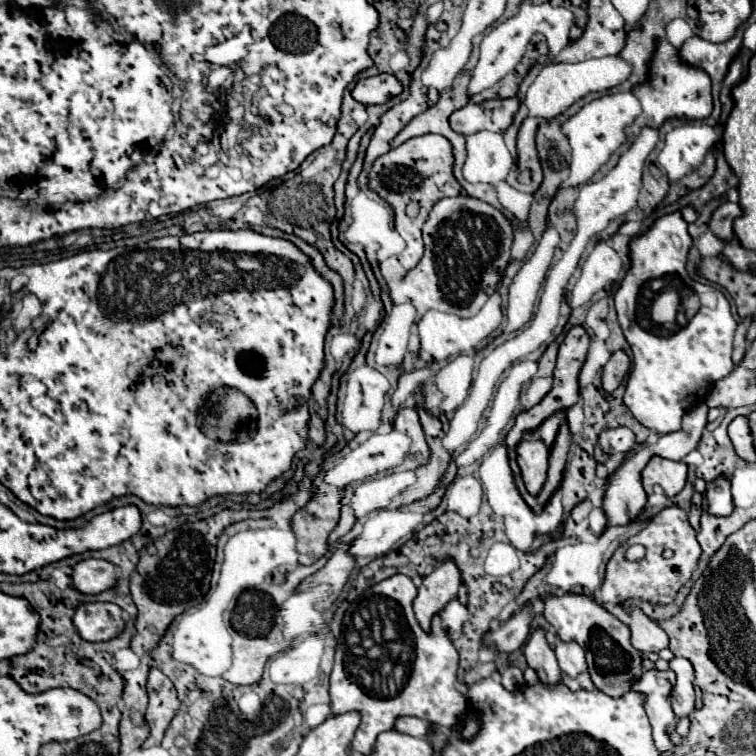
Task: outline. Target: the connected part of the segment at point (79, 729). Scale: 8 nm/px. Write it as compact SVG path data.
M50 689L38 695L24 695L18 699L20 709L20 723L24 737L32 747L38 747L48 741L68 741L82 735L88 735L90 731L98 729L102 723L98 705L74 689Z

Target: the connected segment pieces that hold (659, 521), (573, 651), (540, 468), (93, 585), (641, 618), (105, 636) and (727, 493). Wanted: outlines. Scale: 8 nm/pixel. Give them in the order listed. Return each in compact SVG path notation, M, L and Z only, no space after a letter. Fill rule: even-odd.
M666 507L658 515L654 515L638 535L630 537L624 545L616 549L612 559L606 565L606 579L600 589L602 603L626 603L628 599L646 599L652 603L670 603L678 589L690 579L696 569L698 557L702 549L696 541L696 529L688 523L688 513L680 507ZM632 543L642 543L646 547L646 555L640 561L628 561L626 549ZM672 549L672 559L664 557L664 551Z
M560 641L554 647L554 651L556 651L556 659L562 673L576 677L578 673L586 671L586 655L584 655L584 649L576 641L568 641L568 643Z
M542 439L534 441L520 441L516 447L516 459L522 469L522 479L526 483L526 489L536 495L546 479L548 469L548 447Z
M84 559L72 569L72 587L80 593L96 595L116 583L114 565L104 559Z
M638 607L626 609L630 615L630 631L632 631L632 645L642 653L652 653L668 647L668 635L660 629L658 623L654 623L644 611Z
M82 603L72 621L84 641L108 641L124 629L122 609L114 603Z
M720 475L706 487L706 499L708 499L708 509L712 515L730 515L734 511L734 501L732 501L732 489L730 489L730 477Z

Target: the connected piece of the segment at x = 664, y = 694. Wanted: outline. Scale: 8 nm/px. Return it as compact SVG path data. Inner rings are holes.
M648 669L638 681L632 683L632 689L646 695L644 709L652 725L654 743L660 753L672 747L670 731L676 727L676 715L672 711L672 689L676 683L676 673L672 669Z

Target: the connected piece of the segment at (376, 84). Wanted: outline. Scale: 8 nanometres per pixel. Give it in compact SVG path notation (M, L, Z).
M380 73L380 75L374 75L374 77L360 79L356 83L356 87L352 89L352 97L358 103L364 103L364 105L386 103L392 97L396 97L398 93L402 93L402 85L390 73Z

